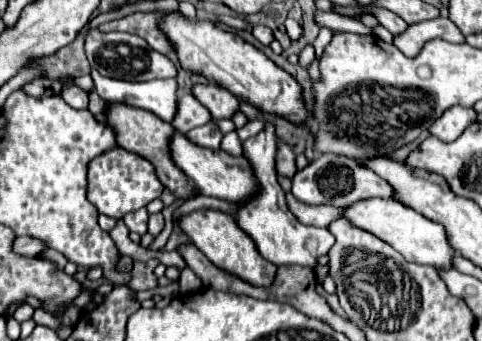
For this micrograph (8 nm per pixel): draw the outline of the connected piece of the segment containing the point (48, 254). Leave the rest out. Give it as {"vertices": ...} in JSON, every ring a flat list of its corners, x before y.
{"vertices":[[46,248,46,252,42,252,40,256,42,256,44,260,50,260,56,268,64,268,68,262,62,254,53,249]]}

